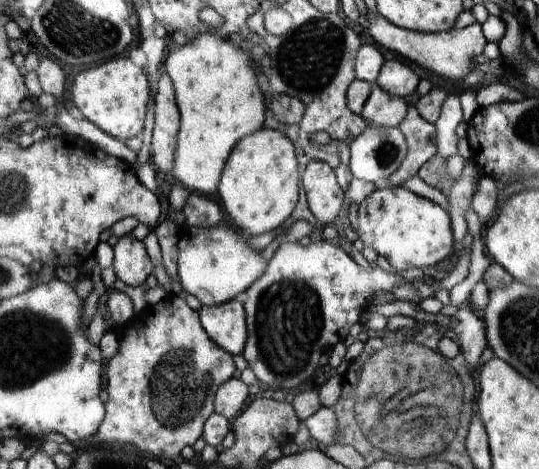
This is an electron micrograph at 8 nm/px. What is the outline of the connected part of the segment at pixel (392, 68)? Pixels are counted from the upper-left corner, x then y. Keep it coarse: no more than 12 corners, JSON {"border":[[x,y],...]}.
{"border":[[401,58],[386,61],[375,85],[413,99],[420,82]]}

